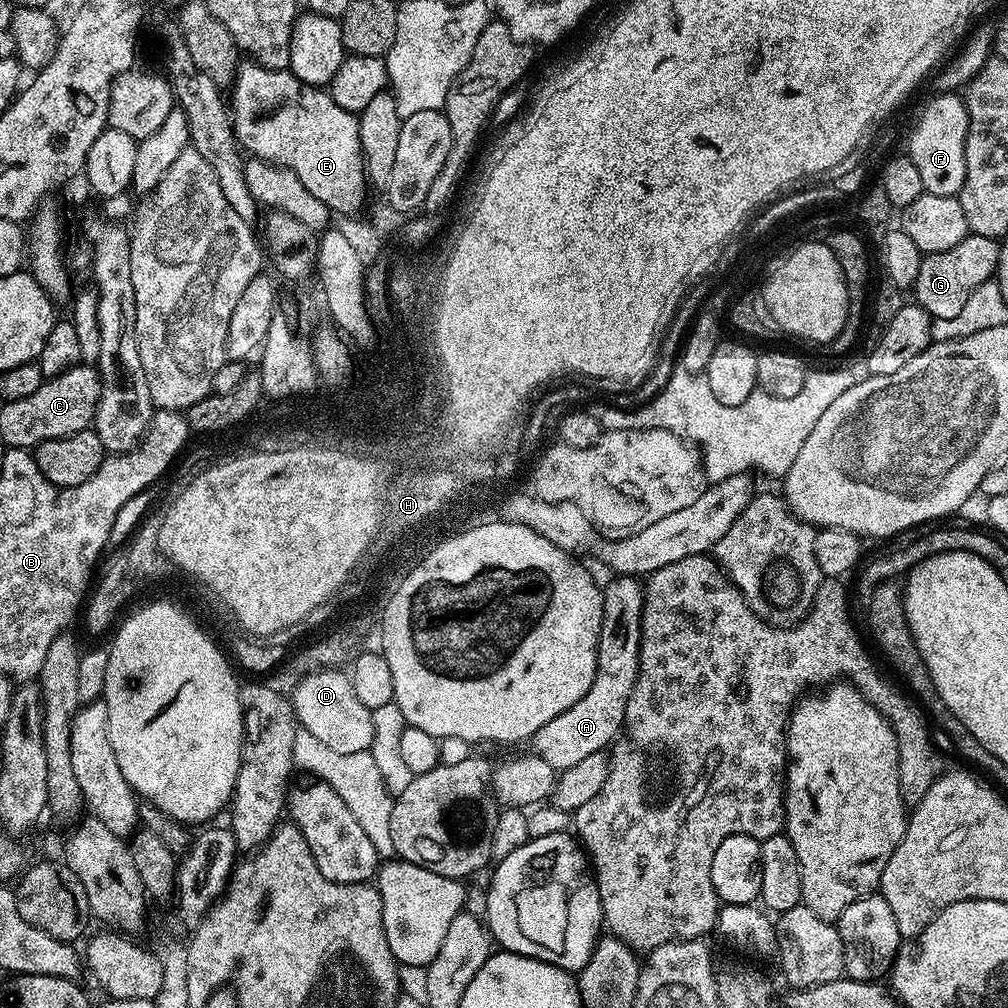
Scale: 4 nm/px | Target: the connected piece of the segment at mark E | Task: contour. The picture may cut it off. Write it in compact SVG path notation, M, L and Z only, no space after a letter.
M253 67L253 72L241 70L230 89L230 113L233 130L239 147L249 157L268 160L279 168L289 168L326 206L336 214L356 214L362 204L362 196L369 185L364 171L362 142L358 138L359 115L342 110L338 102L324 88L304 84L291 70L275 72L269 68Z

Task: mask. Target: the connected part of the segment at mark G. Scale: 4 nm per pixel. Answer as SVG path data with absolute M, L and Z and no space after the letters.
M969 234L958 246L941 252L929 252L921 259L914 285L915 303L924 308L933 318L949 320L966 306L966 298L982 286L982 282L993 279L1000 261L1000 244L991 236Z

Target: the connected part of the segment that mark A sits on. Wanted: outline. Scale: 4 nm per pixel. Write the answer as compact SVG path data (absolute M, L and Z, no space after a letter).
M613 575L611 579L602 588L604 609L594 682L590 690L570 706L570 710L546 722L546 726L535 732L530 741L531 747L536 747L533 748L535 755L550 762L550 766L557 770L578 766L578 762L583 762L588 755L604 752L615 741L624 727L626 702L638 678L644 584L635 576Z

